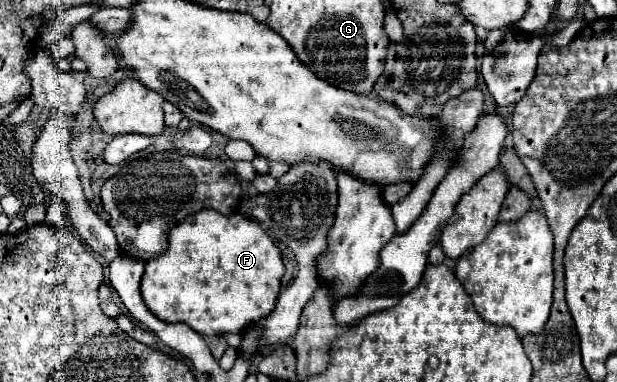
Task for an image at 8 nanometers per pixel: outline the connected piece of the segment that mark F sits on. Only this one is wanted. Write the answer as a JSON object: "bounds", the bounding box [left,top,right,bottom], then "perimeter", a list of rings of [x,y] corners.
{"bounds":[141,210,285,336],"perimeter":[[[199,210],[171,228],[167,242],[167,250],[145,264],[145,274],[141,278],[145,306],[163,322],[183,322],[201,336],[227,332],[241,334],[275,310],[285,264],[279,248],[255,220],[245,218],[243,214],[223,216],[215,210]]]}

